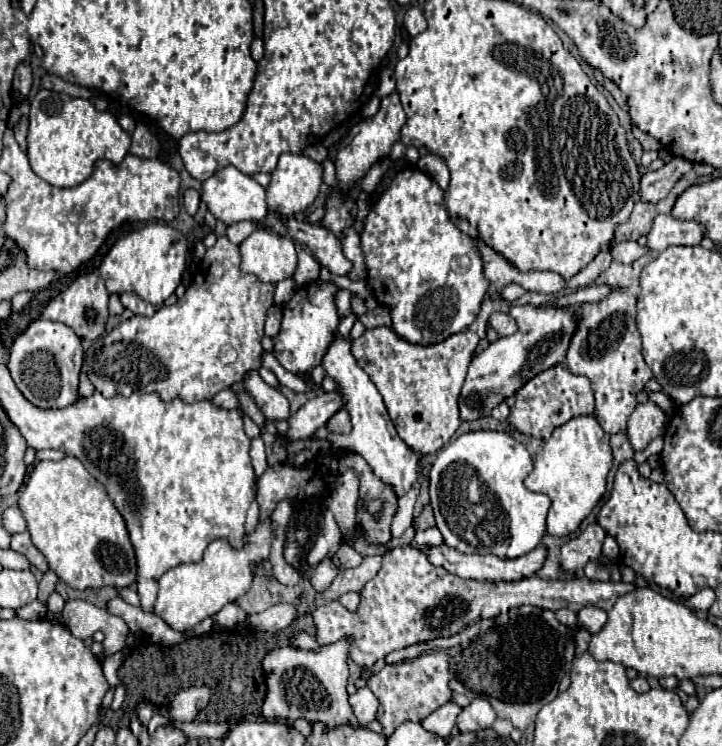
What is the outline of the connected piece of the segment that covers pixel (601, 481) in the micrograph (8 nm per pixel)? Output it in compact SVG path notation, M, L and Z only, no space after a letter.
M573 417L565 425L557 427L543 451L535 457L535 469L525 479L525 487L537 493L545 493L551 499L547 515L547 533L553 537L569 537L577 531L581 521L601 501L605 493L607 473L611 469L611 449L603 441L603 429L595 417Z

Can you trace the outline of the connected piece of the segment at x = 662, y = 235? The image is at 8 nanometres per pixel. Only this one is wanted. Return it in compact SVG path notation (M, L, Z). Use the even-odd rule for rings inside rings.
M665 213L655 217L653 229L647 235L647 247L663 253L671 245L699 245L703 237L705 229L697 221L679 221L671 213Z

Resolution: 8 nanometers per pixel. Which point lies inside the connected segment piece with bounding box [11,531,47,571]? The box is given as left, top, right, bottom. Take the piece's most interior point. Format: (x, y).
(21, 542)

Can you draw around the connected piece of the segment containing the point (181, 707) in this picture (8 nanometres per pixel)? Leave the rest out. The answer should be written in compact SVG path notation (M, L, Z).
M207 685L181 689L169 705L169 717L175 723L189 723L197 717L197 713L209 703L213 689Z

